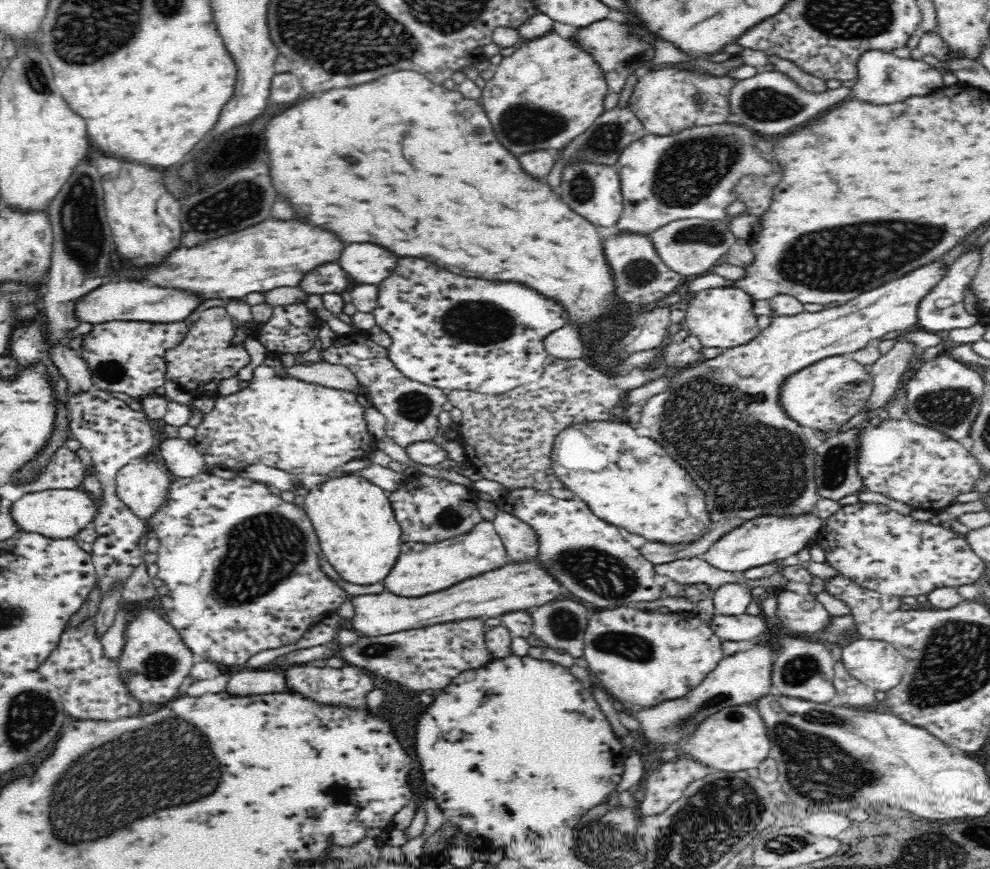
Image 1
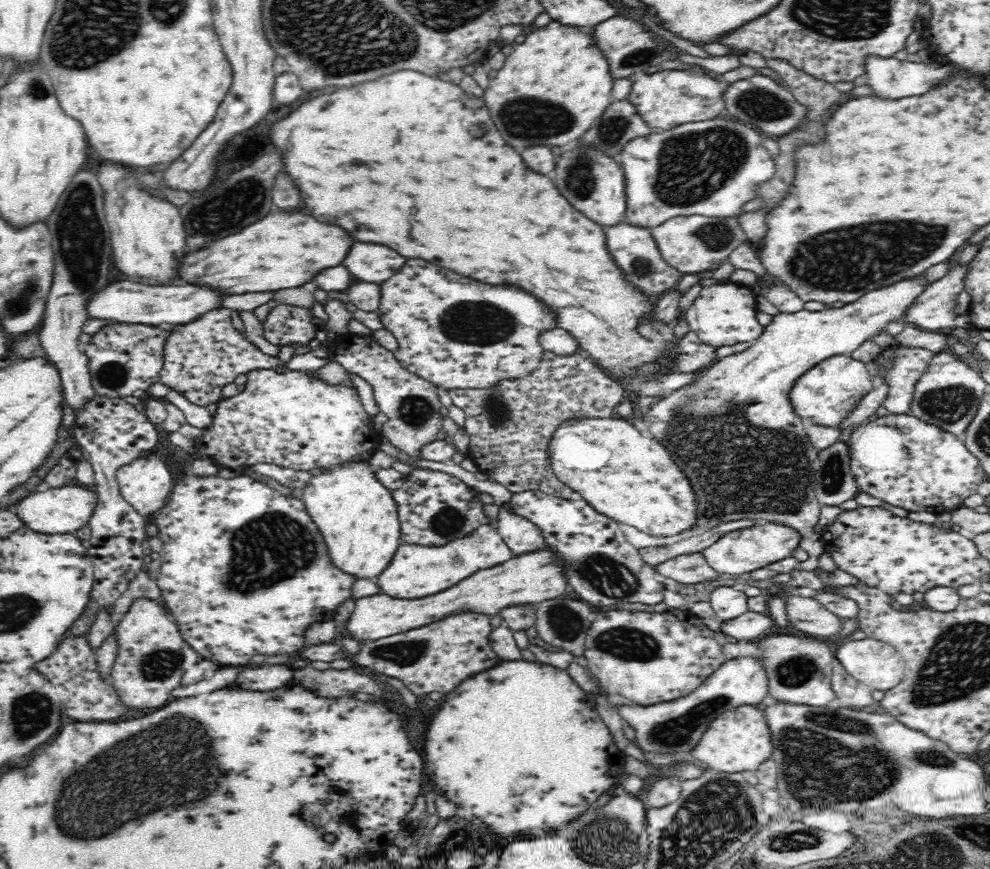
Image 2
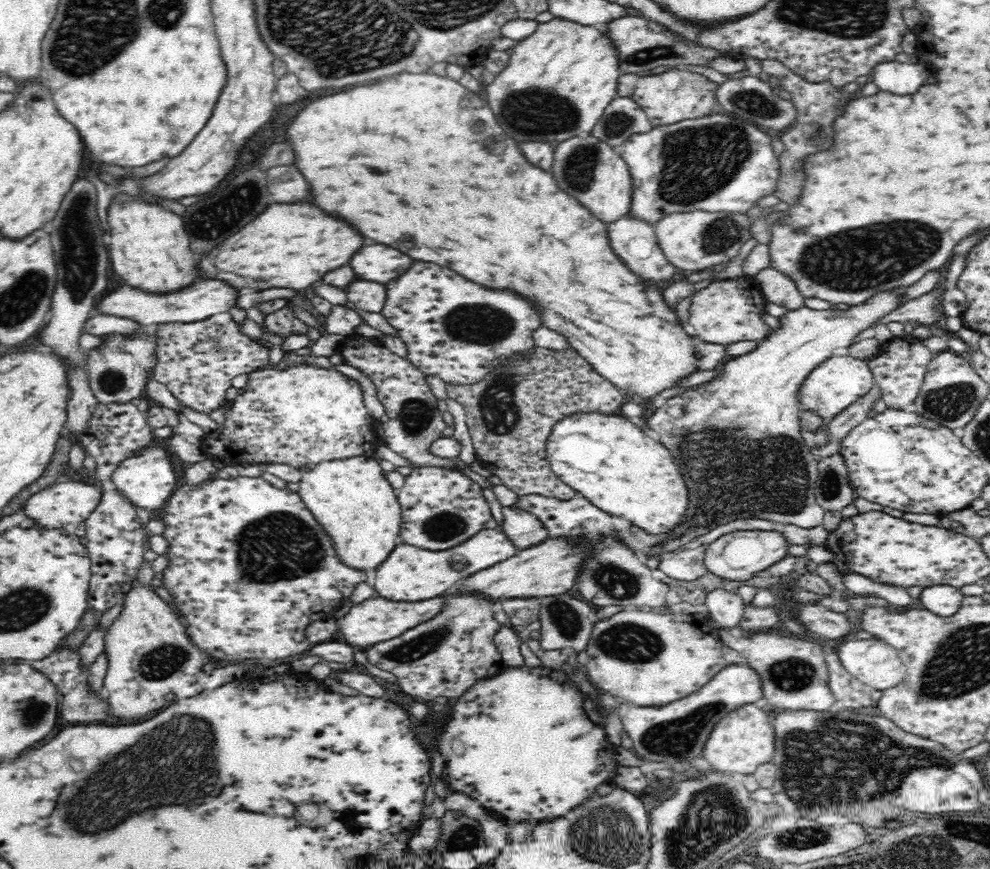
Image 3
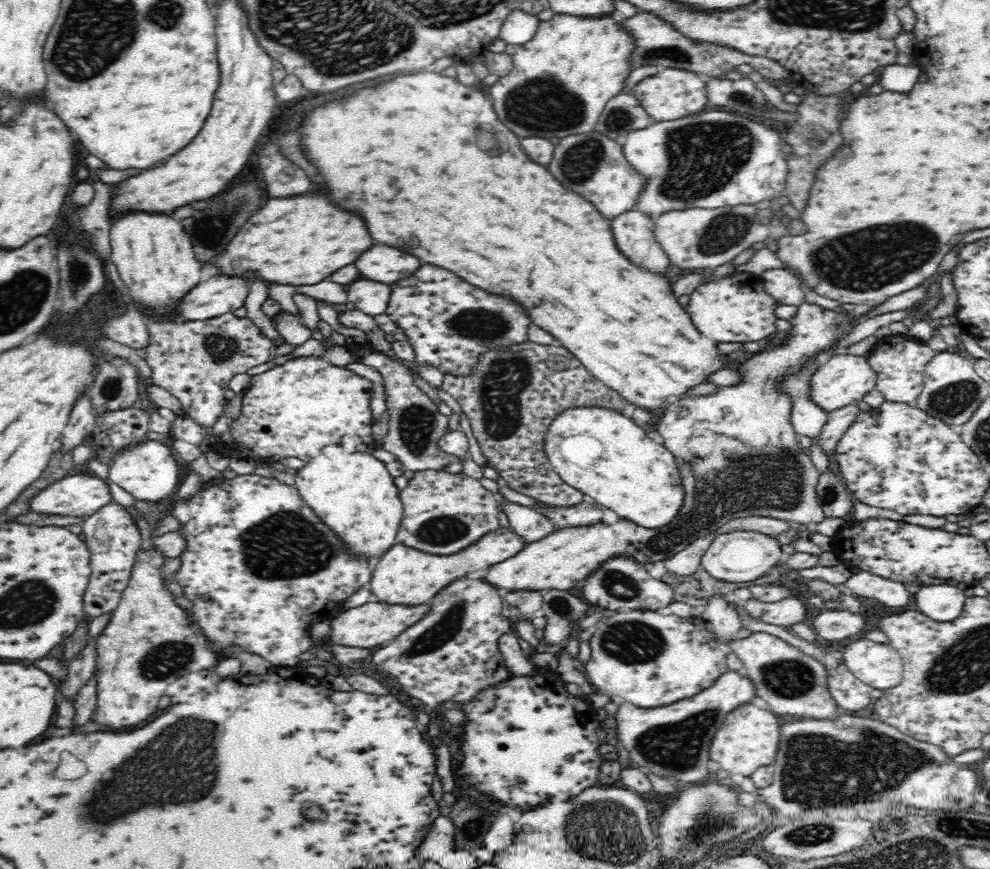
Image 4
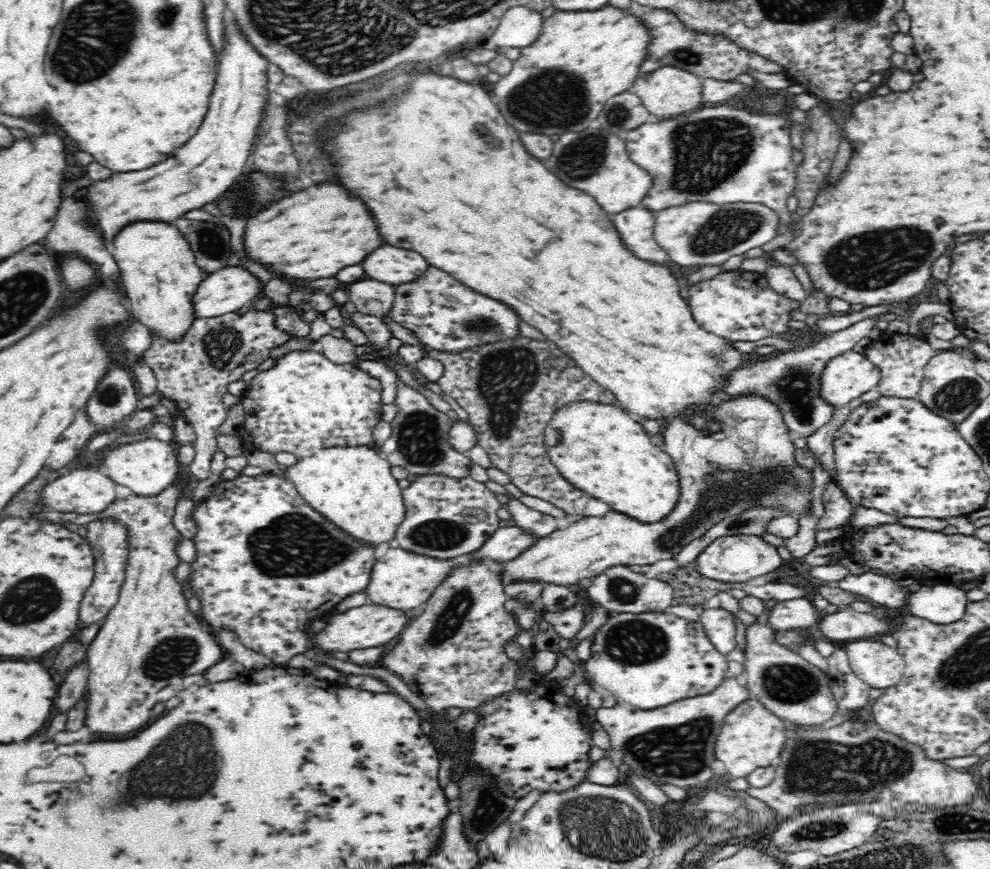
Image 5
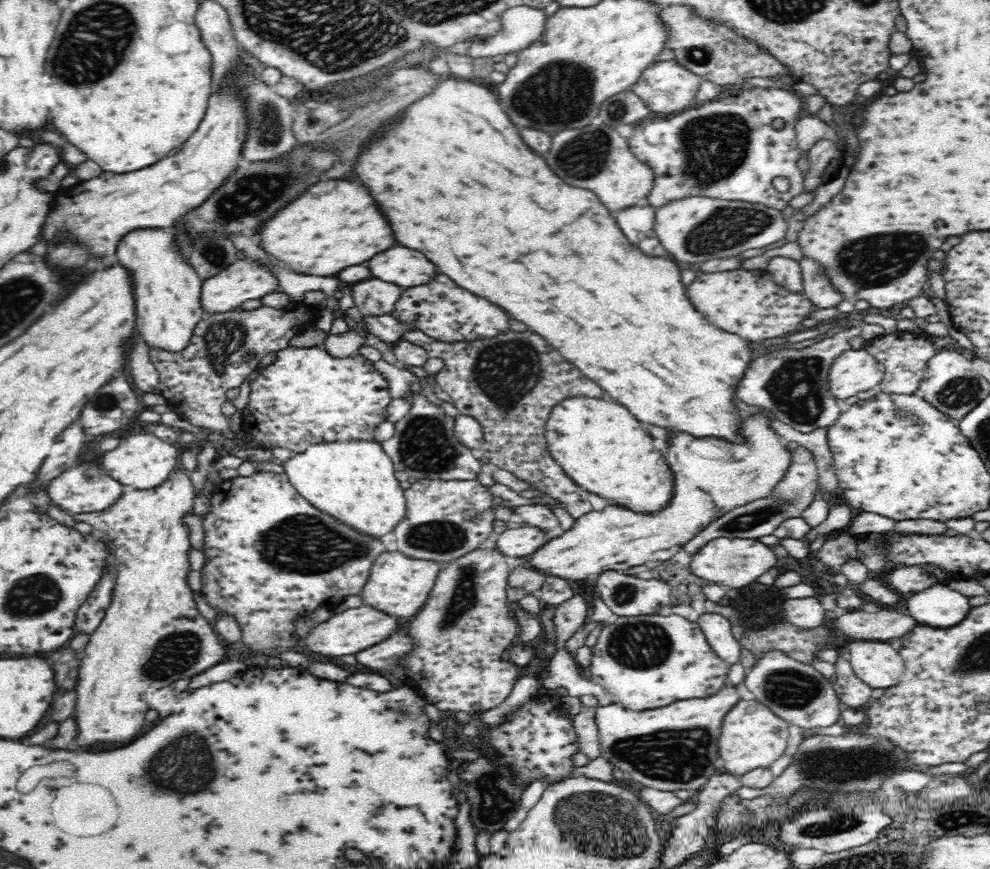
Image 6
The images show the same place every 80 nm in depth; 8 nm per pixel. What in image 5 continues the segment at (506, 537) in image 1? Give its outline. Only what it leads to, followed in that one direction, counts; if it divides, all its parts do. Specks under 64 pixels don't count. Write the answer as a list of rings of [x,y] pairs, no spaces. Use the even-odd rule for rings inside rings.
[[[512,498],[505,501],[504,505],[515,524],[524,527],[524,530],[542,538],[552,534],[563,526],[563,523],[552,515],[540,512],[522,503],[519,499]]]

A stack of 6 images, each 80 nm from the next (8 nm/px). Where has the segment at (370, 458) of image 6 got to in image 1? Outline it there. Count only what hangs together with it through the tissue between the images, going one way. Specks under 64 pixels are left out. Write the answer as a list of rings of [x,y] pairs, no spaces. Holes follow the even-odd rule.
[[[362,474],[324,477],[308,489],[304,508],[310,517],[327,561],[348,582],[368,586],[392,568],[401,544],[401,528],[389,495]]]

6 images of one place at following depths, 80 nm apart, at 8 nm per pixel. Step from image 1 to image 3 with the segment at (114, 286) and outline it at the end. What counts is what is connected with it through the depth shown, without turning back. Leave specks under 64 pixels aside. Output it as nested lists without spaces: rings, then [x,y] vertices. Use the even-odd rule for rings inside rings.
[[[206,278],[204,281],[196,282],[180,292],[172,295],[147,295],[130,286],[120,286],[115,289],[118,292],[104,298],[100,304],[100,312],[116,316],[133,318],[138,323],[149,329],[151,326],[168,323],[194,323],[228,312],[234,306],[238,306],[238,300],[246,291],[244,288],[236,288],[224,280]]]

